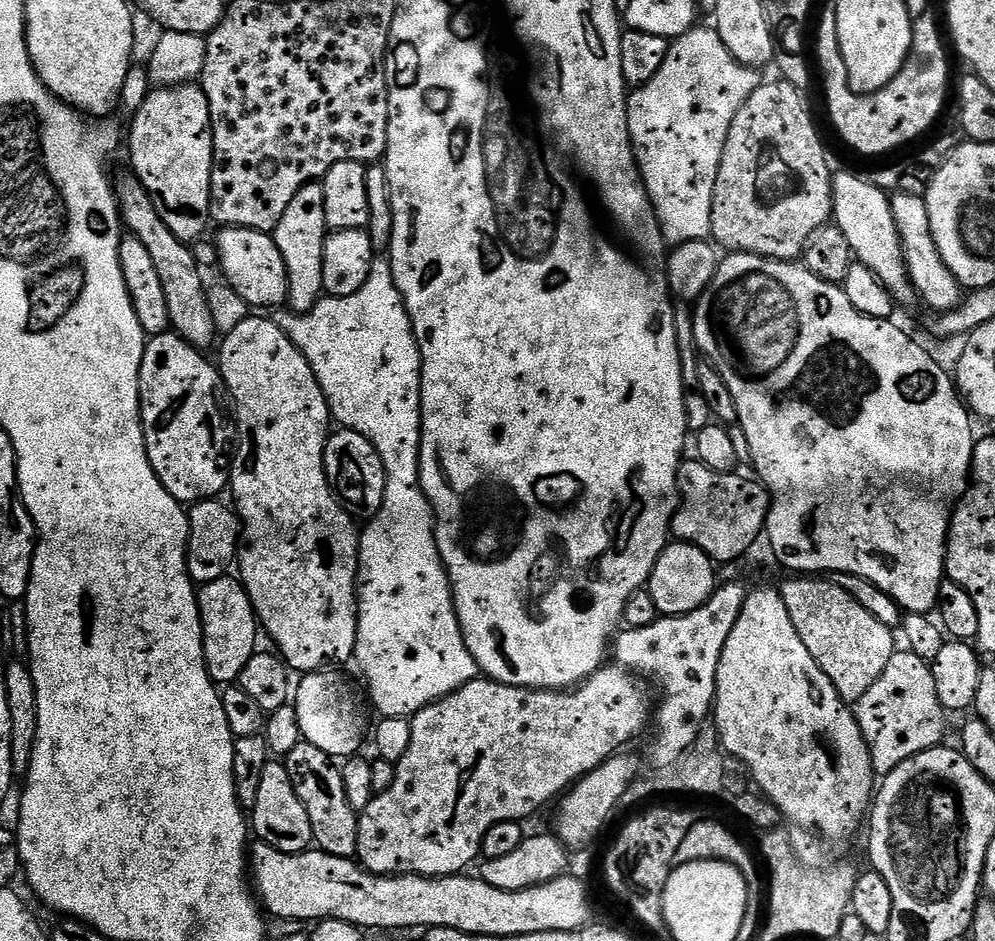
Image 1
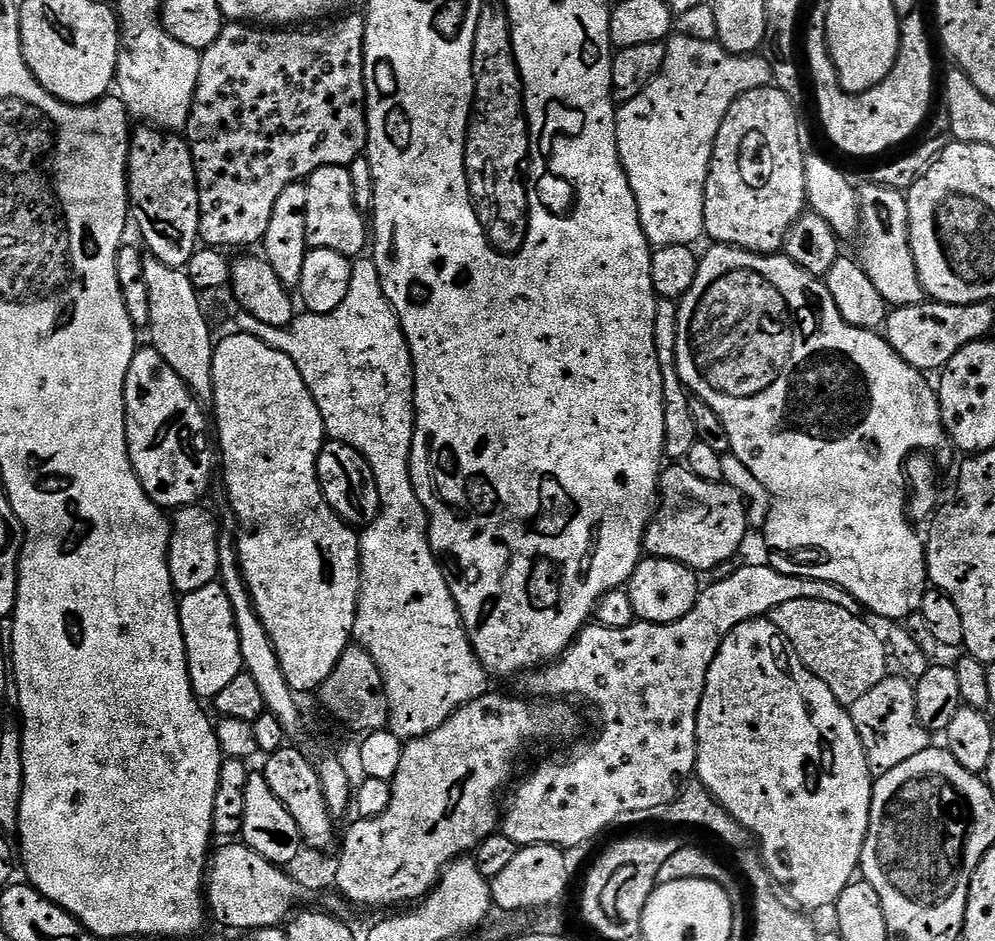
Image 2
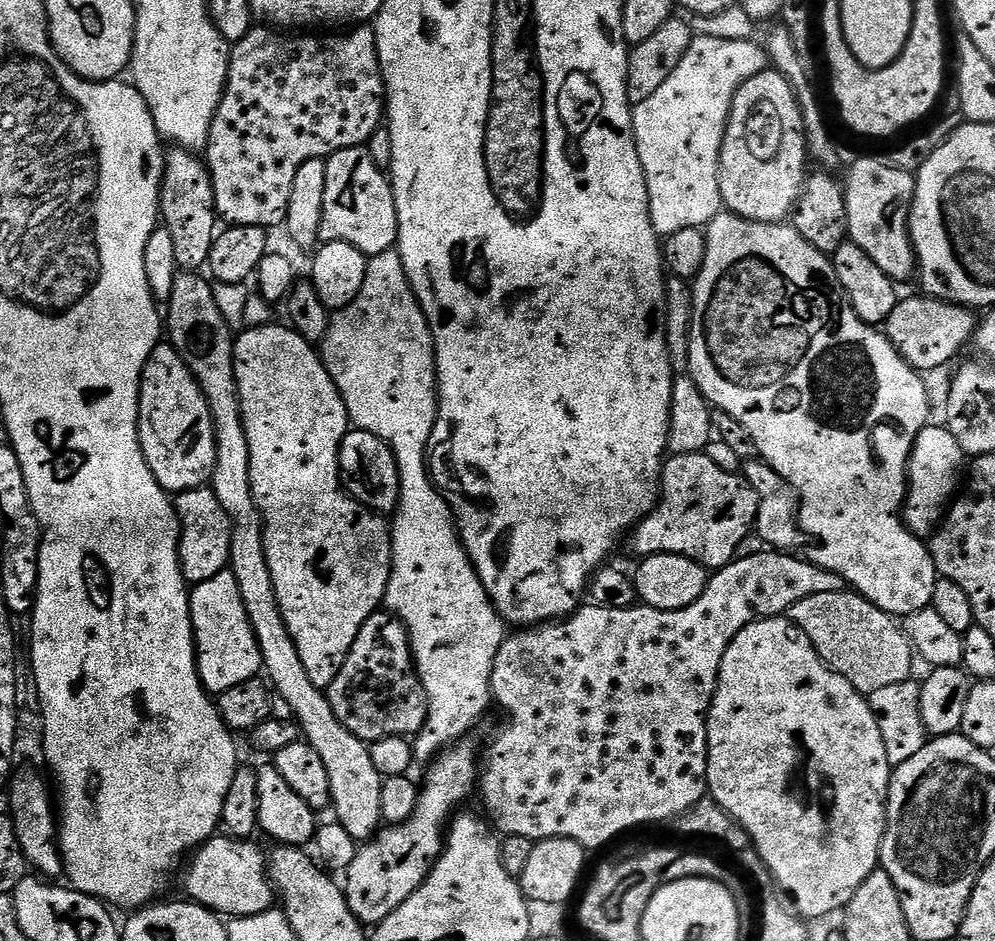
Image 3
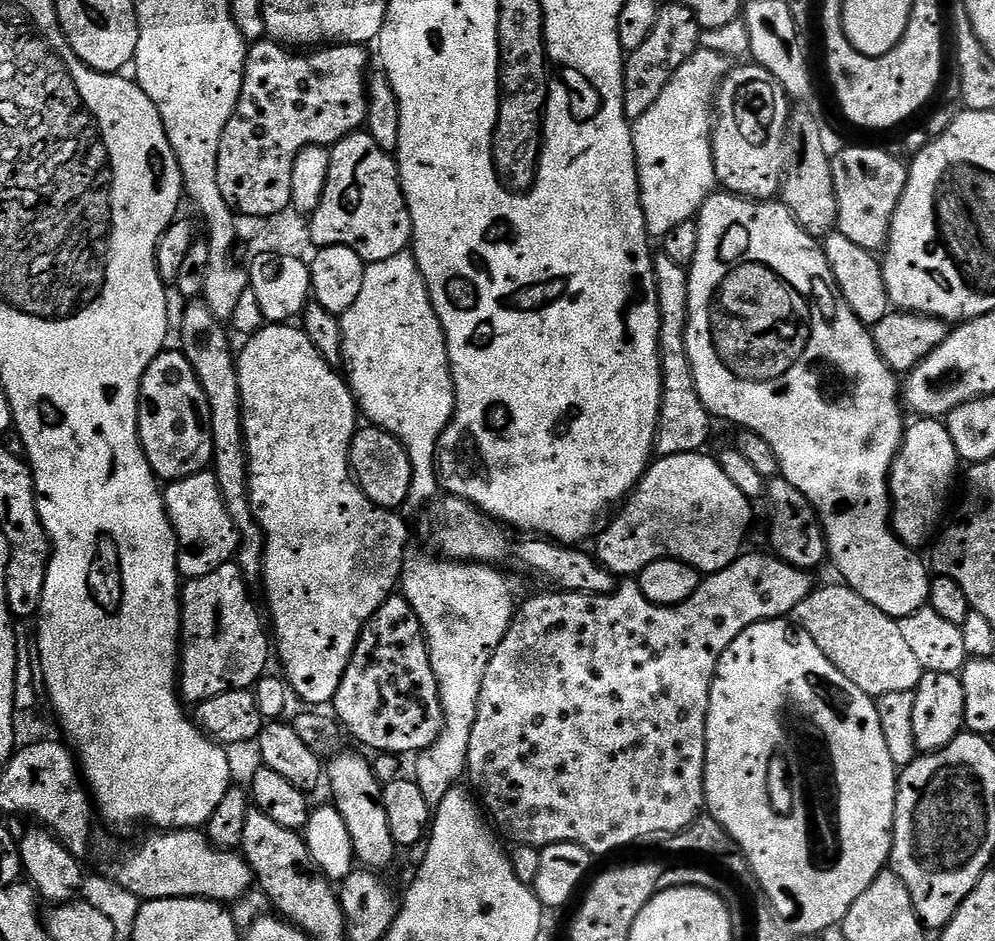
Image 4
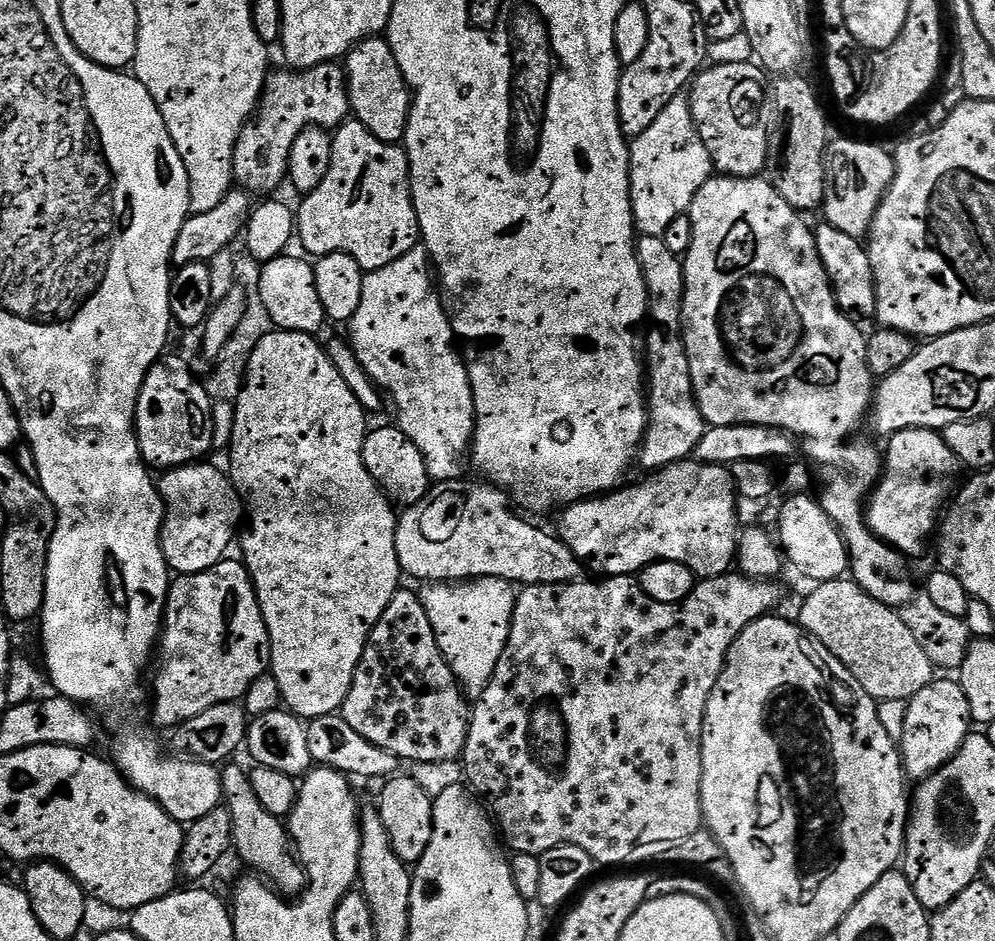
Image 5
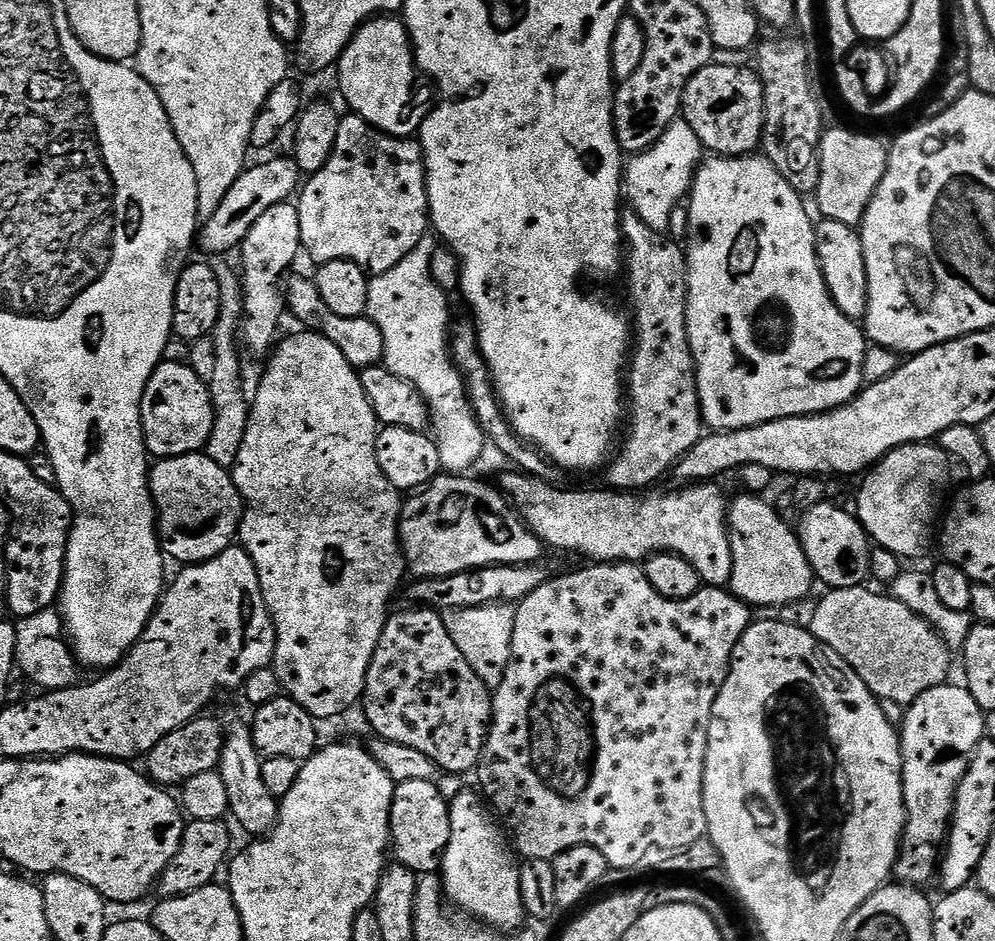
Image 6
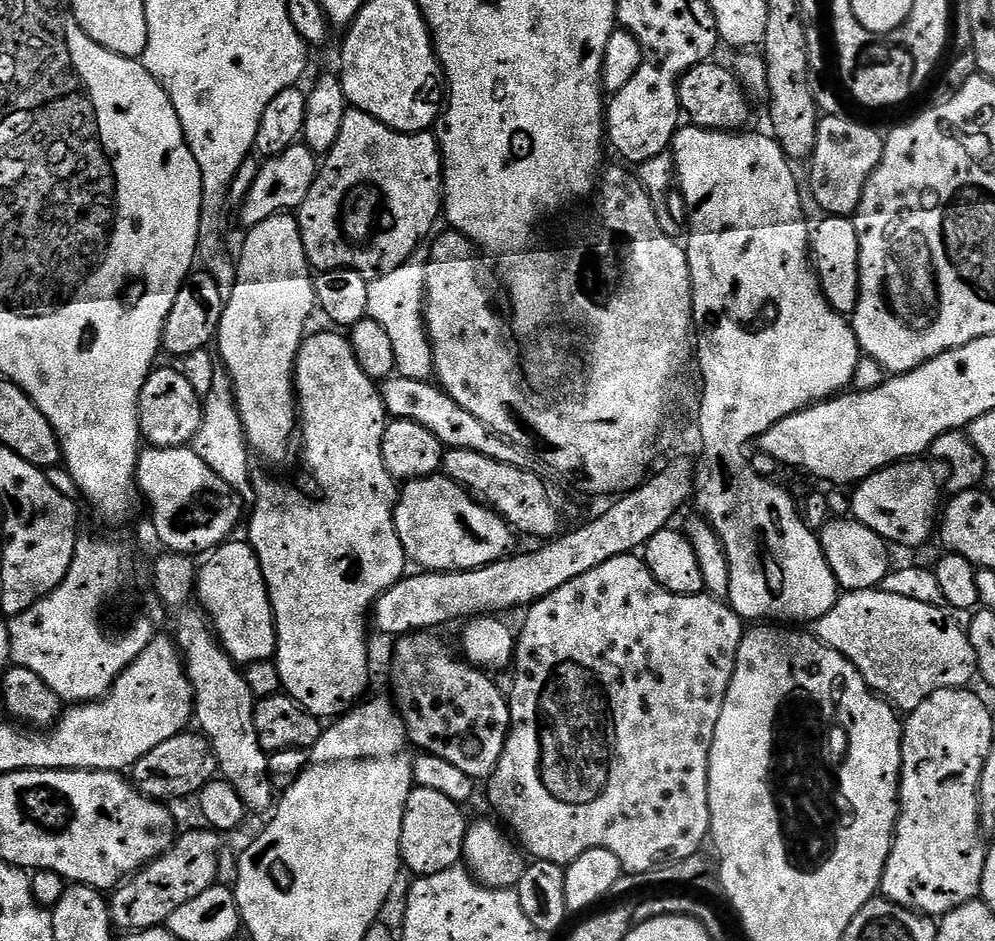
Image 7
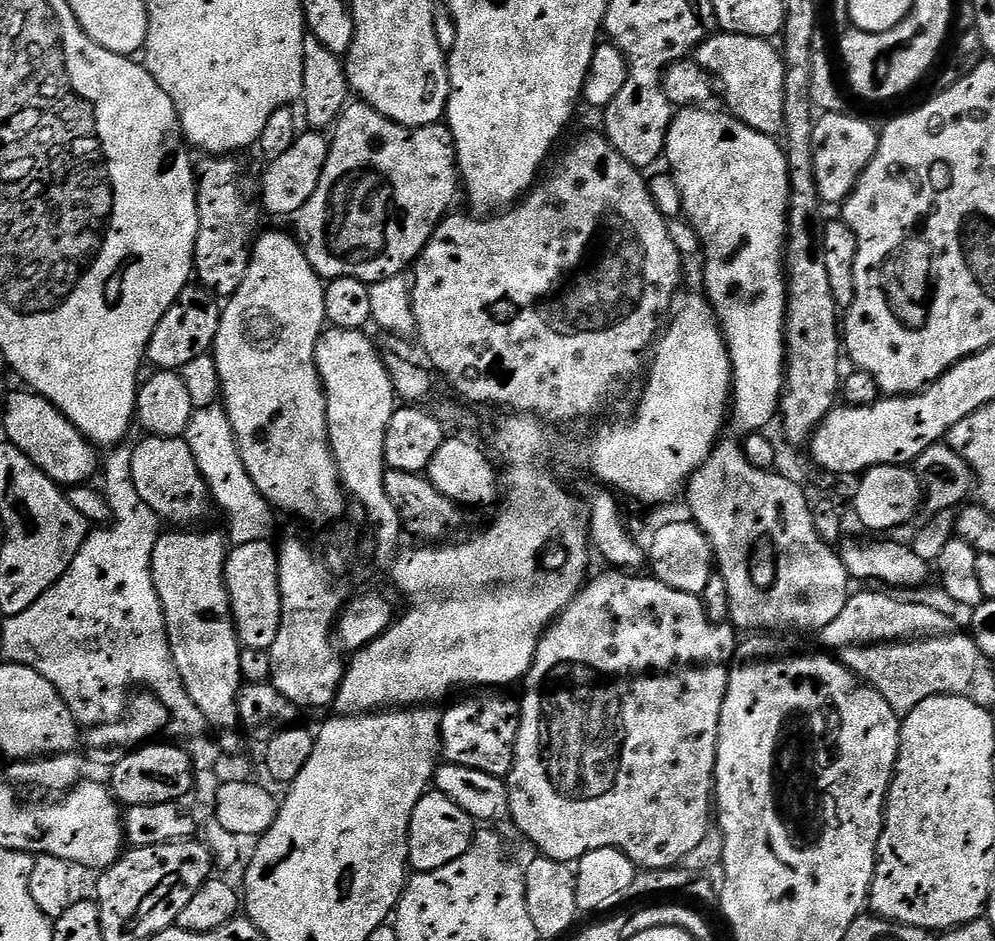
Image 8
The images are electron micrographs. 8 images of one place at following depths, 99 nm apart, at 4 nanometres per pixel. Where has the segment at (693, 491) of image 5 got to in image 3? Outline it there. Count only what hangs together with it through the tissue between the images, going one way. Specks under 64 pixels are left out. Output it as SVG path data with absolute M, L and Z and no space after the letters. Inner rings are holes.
M705 454L669 455L664 462L660 499L635 525L632 548L640 558L669 552L697 560L709 570L725 568L737 559L740 543L753 531L759 501L743 475L727 473Z

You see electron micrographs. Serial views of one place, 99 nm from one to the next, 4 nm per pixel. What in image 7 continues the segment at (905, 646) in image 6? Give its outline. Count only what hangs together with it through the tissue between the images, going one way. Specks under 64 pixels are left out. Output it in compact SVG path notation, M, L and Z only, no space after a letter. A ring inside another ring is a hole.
M867 588L861 592L844 592L835 606L824 617L815 621L814 628L816 629L814 629L814 635L821 644L826 645L827 648L833 648L838 654L842 654L849 660L859 670L862 678L873 692L887 700L893 708L907 714L914 711L922 702L926 702L926 698L930 698L930 694L934 694L938 690L946 690L947 688L963 688L971 685L972 676L974 678L977 675L976 653L968 640L967 631L959 626L955 619L947 616L949 613L943 607L940 607L941 609L936 607L935 603L927 604L924 601L916 601L914 598L903 597L902 594L884 593L880 588Z

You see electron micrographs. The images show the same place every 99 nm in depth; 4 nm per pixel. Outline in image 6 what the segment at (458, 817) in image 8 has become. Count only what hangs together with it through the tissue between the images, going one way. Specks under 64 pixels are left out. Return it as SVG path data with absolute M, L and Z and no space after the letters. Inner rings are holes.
M431 780L396 784L390 814L390 848L395 859L417 874L436 874L444 863L444 851L450 842L449 801Z

